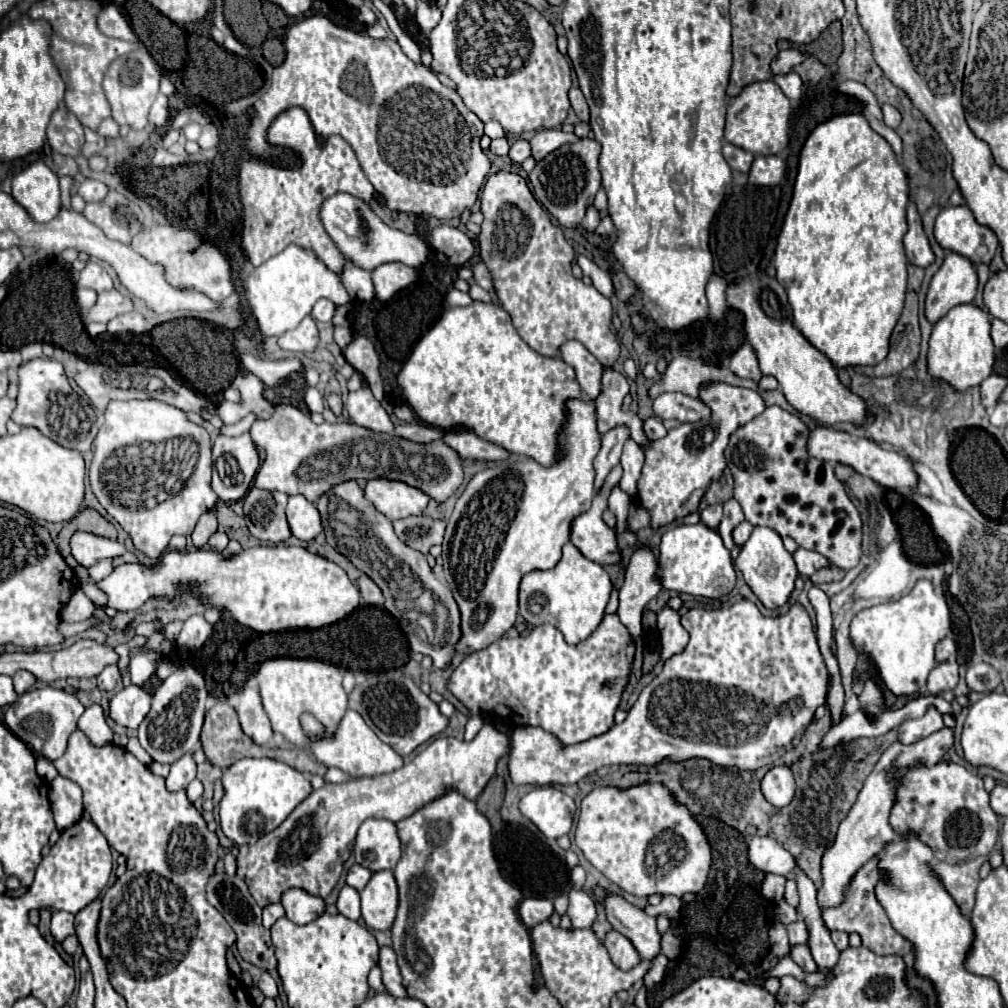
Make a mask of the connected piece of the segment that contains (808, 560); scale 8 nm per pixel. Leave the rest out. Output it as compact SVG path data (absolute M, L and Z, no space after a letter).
M798 547L792 557L794 557L794 563L796 563L796 567L798 567L798 573L800 573L800 575L806 575L806 577L810 577L816 569L822 569L822 567L828 567L828 565L830 565L828 559L822 557L820 553L816 553L816 551L806 551L806 549L802 549L802 547Z

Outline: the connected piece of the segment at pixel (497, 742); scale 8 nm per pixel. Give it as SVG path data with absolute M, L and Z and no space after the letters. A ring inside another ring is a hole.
M486 723L472 741L458 741L454 737L434 739L422 753L392 773L352 779L340 785L326 783L322 789L312 791L280 827L262 835L254 845L242 845L236 857L236 873L246 881L260 907L280 901L280 895L290 887L302 887L310 895L328 897L342 873L342 863L352 853L354 835L364 819L374 817L396 823L446 789L458 789L466 799L476 799L494 775L498 757L504 757L508 747L508 735ZM282 841L288 841L286 849Z

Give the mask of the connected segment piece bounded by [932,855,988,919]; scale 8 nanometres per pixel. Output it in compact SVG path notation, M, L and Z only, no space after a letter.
M988 855L970 859L966 863L948 865L948 863L932 863L932 869L940 883L946 887L946 891L952 895L956 905L960 907L962 915L968 919L974 907L974 893L978 887L978 871L988 861Z

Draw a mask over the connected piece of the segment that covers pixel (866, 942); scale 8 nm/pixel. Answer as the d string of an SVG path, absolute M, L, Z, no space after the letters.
M872 857L852 879L850 883L850 893L846 897L846 903L842 903L840 907L832 907L832 909L824 909L822 911L822 919L826 923L828 929L836 929L836 931L846 931L846 933L858 933L862 937L862 945L866 949L870 949L876 955L908 955L914 951L914 945L904 939L898 931L894 931L894 927L890 925L890 919L884 911L884 907L880 905L880 901L876 899L876 885L886 879L886 873L878 867L880 857Z

